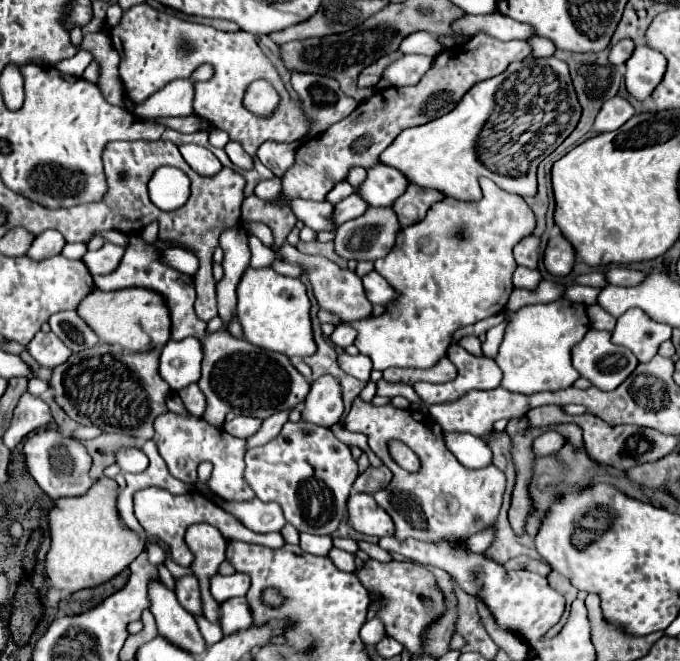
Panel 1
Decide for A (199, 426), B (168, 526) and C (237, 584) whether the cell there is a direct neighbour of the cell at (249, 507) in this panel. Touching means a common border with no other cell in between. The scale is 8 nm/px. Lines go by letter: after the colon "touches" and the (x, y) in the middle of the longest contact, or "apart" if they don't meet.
A: touches (234, 500)
B: touches (240, 521)
C: apart

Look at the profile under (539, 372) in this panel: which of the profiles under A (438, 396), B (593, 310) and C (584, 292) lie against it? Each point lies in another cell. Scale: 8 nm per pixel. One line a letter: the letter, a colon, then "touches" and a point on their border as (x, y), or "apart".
A: touches (500, 370)
B: touches (588, 316)
C: touches (575, 302)

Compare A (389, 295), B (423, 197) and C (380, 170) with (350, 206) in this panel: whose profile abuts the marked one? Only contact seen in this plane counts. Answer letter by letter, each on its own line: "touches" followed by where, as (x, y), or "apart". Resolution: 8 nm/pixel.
A: apart
B: apart
C: touches (363, 198)

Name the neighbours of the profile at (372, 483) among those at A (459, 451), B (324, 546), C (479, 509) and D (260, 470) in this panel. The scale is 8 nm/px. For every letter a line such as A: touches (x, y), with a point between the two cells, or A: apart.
A: apart
B: apart
C: touches (389, 482)
D: touches (353, 482)

